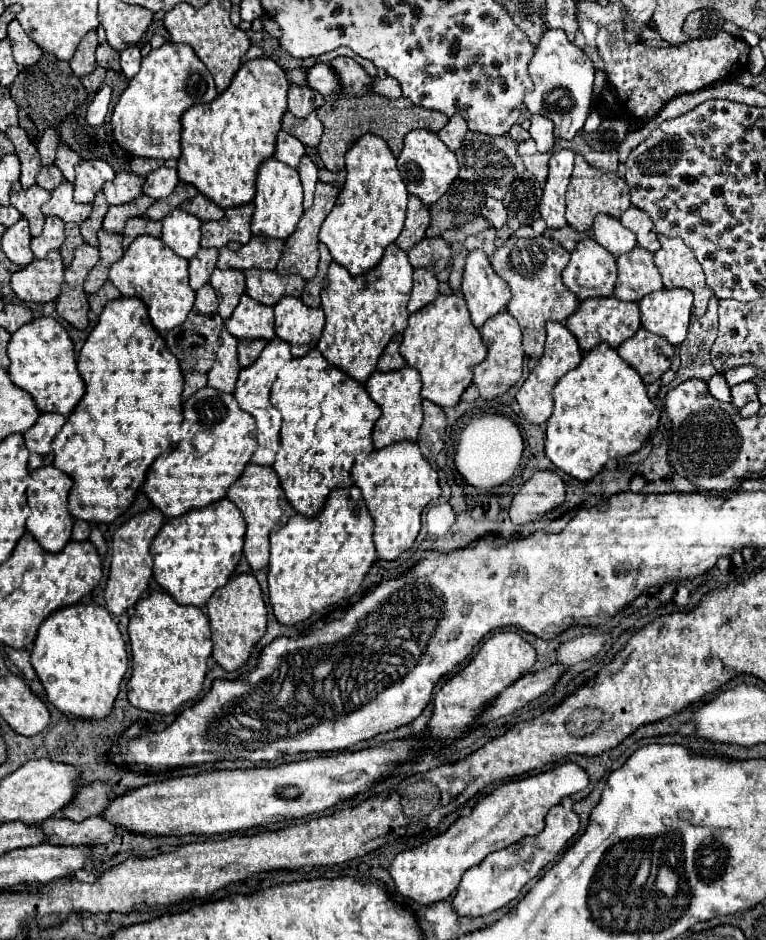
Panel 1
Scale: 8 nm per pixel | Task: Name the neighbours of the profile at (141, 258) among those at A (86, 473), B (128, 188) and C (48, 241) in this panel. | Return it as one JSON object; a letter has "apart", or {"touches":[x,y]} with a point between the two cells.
{"A":{"touches":[146,312]},"B":"apart","C":"apart"}

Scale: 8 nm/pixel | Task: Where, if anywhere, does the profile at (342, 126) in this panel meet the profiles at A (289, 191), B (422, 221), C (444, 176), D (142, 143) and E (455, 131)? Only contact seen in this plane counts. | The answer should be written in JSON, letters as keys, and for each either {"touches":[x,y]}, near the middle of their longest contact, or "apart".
{"A":"apart","B":"apart","C":{"touches":[412,130]},"D":"apart","E":{"touches":[444,125]}}

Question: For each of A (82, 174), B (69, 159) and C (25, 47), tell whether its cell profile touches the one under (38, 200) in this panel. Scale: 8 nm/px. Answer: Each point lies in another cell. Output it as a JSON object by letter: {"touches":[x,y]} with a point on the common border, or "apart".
{"A":"apart","B":"apart","C":"apart"}

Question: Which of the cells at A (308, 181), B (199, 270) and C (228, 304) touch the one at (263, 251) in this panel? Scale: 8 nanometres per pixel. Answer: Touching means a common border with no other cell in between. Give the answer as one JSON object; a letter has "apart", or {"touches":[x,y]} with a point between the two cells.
{"A":"apart","B":{"touches":[217,259]},"C":{"touches":[230,268]}}

